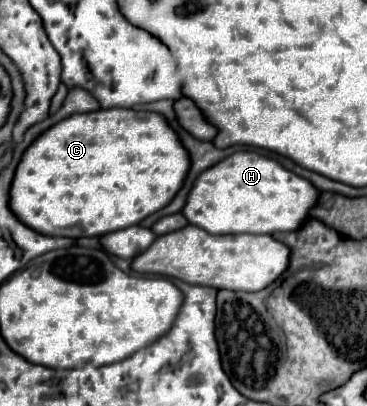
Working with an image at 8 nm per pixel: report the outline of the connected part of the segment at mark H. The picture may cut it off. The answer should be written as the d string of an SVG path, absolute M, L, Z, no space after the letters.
M238 151L196 179L182 213L192 225L212 235L274 235L302 227L318 197L320 191L308 179L286 171L278 161L252 151Z

